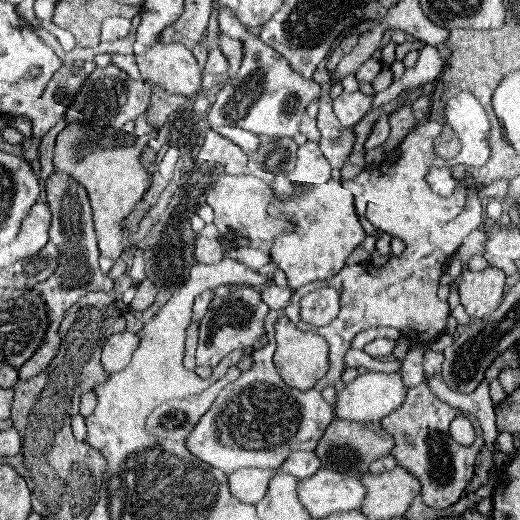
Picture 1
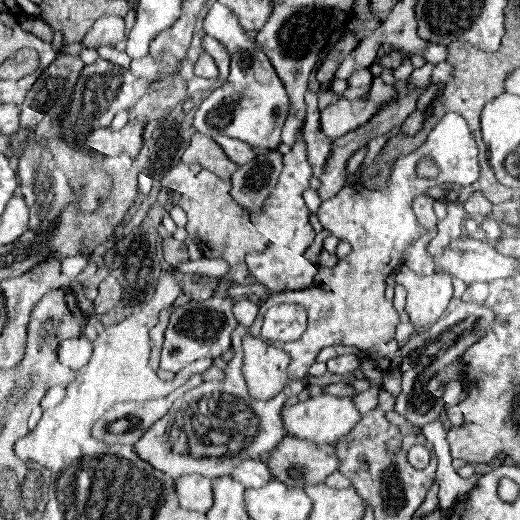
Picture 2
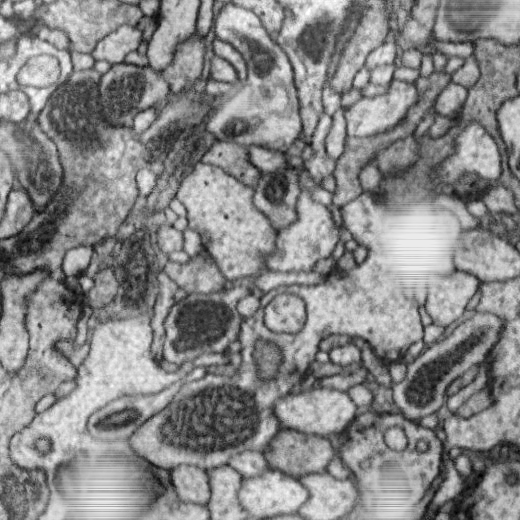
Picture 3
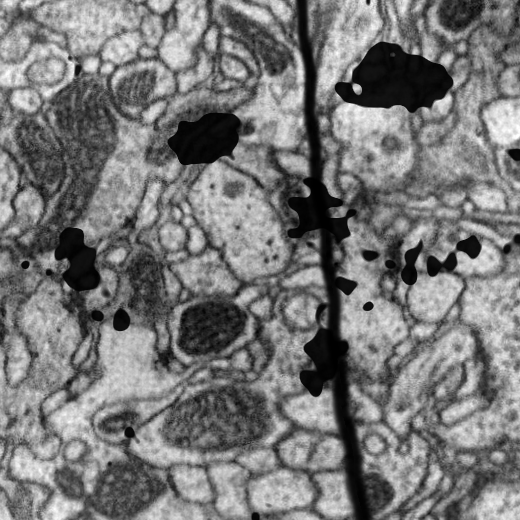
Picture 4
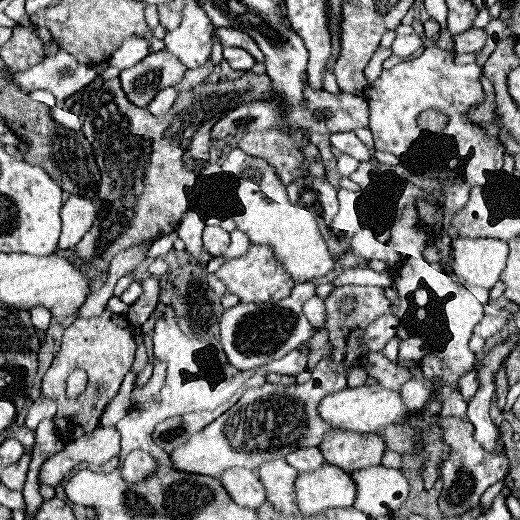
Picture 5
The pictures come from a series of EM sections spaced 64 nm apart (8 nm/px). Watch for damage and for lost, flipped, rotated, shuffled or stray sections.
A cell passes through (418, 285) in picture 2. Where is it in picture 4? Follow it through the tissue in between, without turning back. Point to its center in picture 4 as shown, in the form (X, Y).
(431, 295)

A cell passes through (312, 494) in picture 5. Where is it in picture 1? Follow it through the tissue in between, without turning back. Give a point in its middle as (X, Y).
(328, 492)

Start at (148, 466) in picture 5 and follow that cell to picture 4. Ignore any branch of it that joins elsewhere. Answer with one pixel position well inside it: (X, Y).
(75, 451)

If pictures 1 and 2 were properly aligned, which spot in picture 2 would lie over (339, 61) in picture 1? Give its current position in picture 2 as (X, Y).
(329, 74)

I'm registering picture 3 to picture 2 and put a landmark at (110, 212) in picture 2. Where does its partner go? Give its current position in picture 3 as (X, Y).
(110, 205)

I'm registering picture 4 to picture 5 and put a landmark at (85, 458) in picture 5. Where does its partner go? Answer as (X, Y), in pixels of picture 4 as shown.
(22, 443)

